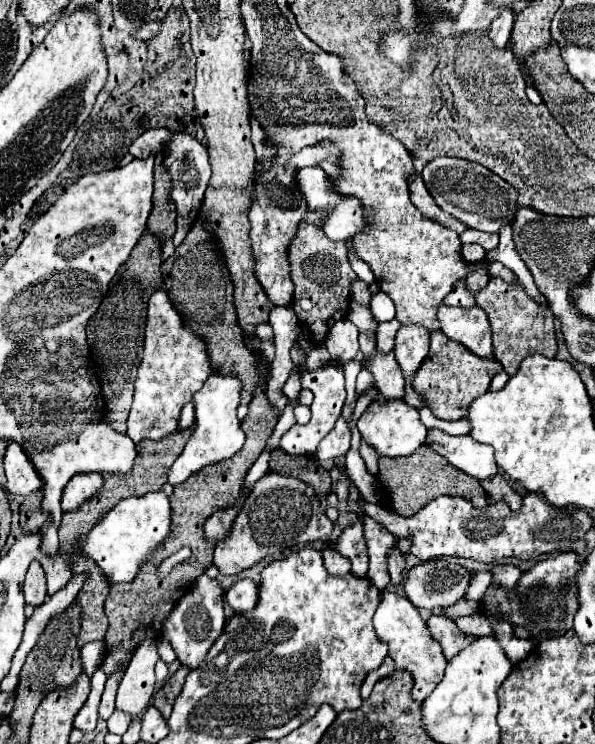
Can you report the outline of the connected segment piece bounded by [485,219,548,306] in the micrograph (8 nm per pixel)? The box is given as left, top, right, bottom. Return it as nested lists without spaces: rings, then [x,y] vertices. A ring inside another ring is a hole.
[[[514,219],[499,231],[499,245],[495,250],[486,251],[486,260],[497,260],[513,270],[518,279],[522,282],[526,293],[542,306],[547,306],[547,300],[539,292],[534,283],[533,277],[527,266],[521,260],[520,256],[514,249],[512,224]]]

